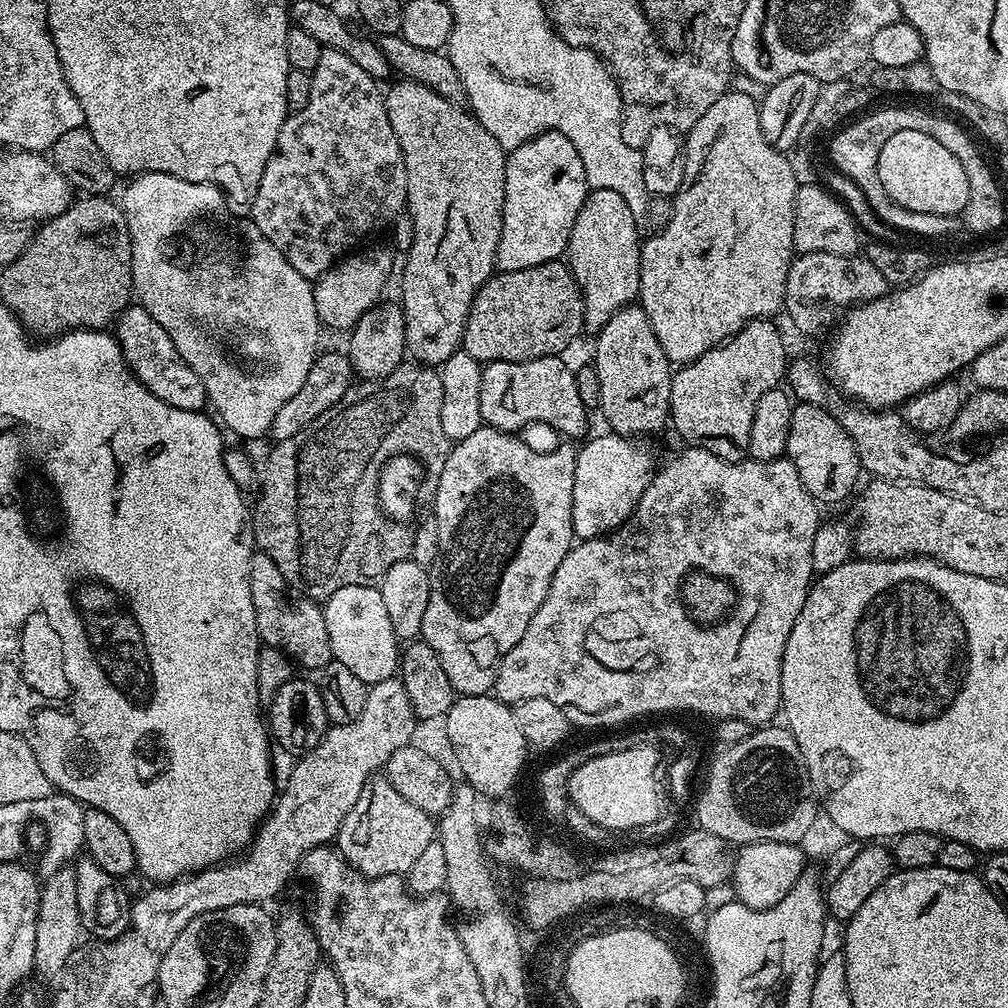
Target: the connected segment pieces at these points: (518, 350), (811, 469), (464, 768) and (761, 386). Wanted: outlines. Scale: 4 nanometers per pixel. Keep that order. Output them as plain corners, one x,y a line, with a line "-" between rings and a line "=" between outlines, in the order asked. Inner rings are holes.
563,259
526,270
497,271
476,292
464,327
463,351
481,362
530,362
560,356
584,327
584,299
=
793,403
786,453
794,470
798,470
798,478
802,478
802,486
806,486
806,490
821,506
842,503
855,490
856,479
862,476
860,459
850,434
846,434
841,426
839,415
826,409
819,404
=
492,694
457,695
444,713
442,723
448,735
448,744
456,755
456,764
464,775
461,777
466,783
475,788
481,797
507,797
504,795
515,786
524,768
524,759
530,753
530,745
518,727
518,718
514,718
512,708
=
771,319
755,320
746,325
737,336
712,348
702,358
677,367
672,374
670,390
670,424
689,448
710,450
718,458
735,464
748,456
750,442
750,422
754,422
754,406
758,406
758,398
766,394
766,390
781,387
790,363
790,355
784,349
784,340
778,329
772,325

